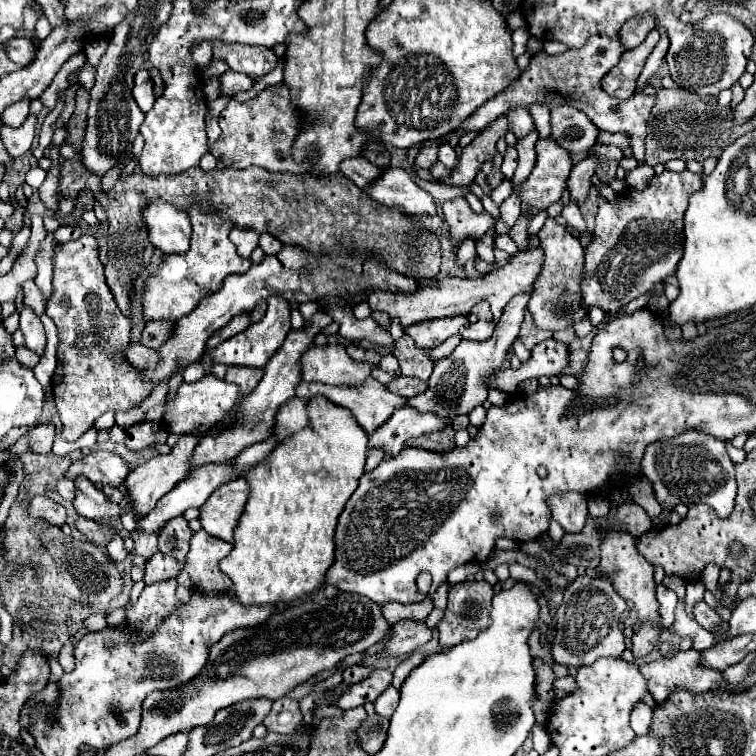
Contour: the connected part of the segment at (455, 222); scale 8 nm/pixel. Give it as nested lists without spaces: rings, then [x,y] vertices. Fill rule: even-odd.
[[[454,198],[450,202],[444,202],[442,212],[454,248],[458,248],[468,238],[480,240],[496,224],[496,220],[488,212],[480,212],[480,214],[472,212],[472,208],[464,198]]]

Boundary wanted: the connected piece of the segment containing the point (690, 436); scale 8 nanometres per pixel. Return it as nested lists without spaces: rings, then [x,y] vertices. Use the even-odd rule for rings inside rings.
[[[684,432],[680,436],[650,444],[644,452],[642,464],[642,472],[652,482],[656,500],[662,508],[672,510],[672,506],[678,502],[686,506],[706,502],[718,512],[718,516],[730,514],[730,486],[734,486],[734,466],[722,440],[704,432]]]

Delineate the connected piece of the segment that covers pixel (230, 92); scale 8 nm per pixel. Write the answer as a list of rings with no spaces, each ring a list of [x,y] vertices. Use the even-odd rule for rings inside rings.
[[[224,72],[220,76],[220,82],[222,82],[222,94],[226,96],[234,96],[236,92],[246,92],[254,86],[254,80],[248,76],[248,74],[238,74],[238,72]]]

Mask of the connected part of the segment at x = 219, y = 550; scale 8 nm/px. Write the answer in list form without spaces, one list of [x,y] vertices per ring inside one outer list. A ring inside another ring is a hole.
[[[198,530],[190,540],[190,552],[186,556],[186,566],[178,574],[178,584],[190,590],[206,592],[228,592],[232,588],[230,578],[220,572],[218,562],[228,556],[232,544],[222,542],[206,530]]]

